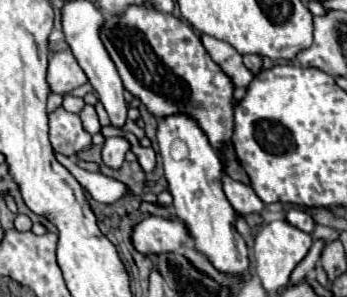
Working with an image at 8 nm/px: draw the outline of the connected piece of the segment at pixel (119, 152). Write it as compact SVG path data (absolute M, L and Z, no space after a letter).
M107 137L105 145L103 145L103 161L109 167L121 167L121 163L125 161L125 153L131 149L129 141L123 137Z

